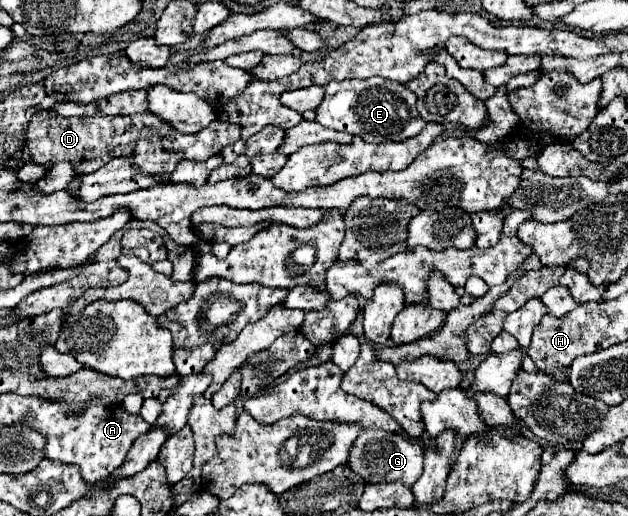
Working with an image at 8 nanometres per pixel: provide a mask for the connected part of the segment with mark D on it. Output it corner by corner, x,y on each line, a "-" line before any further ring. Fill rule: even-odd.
54,110
38,112
28,126
28,140
32,160
50,170
58,162
70,162
74,174
92,174
100,166
108,164
112,158
128,156
144,170
144,174
160,174
160,178
168,178
176,164
182,160
180,152
166,152
160,146
160,140
170,130
170,124
162,122
152,112
108,118
108,116
92,116
92,118
64,118

